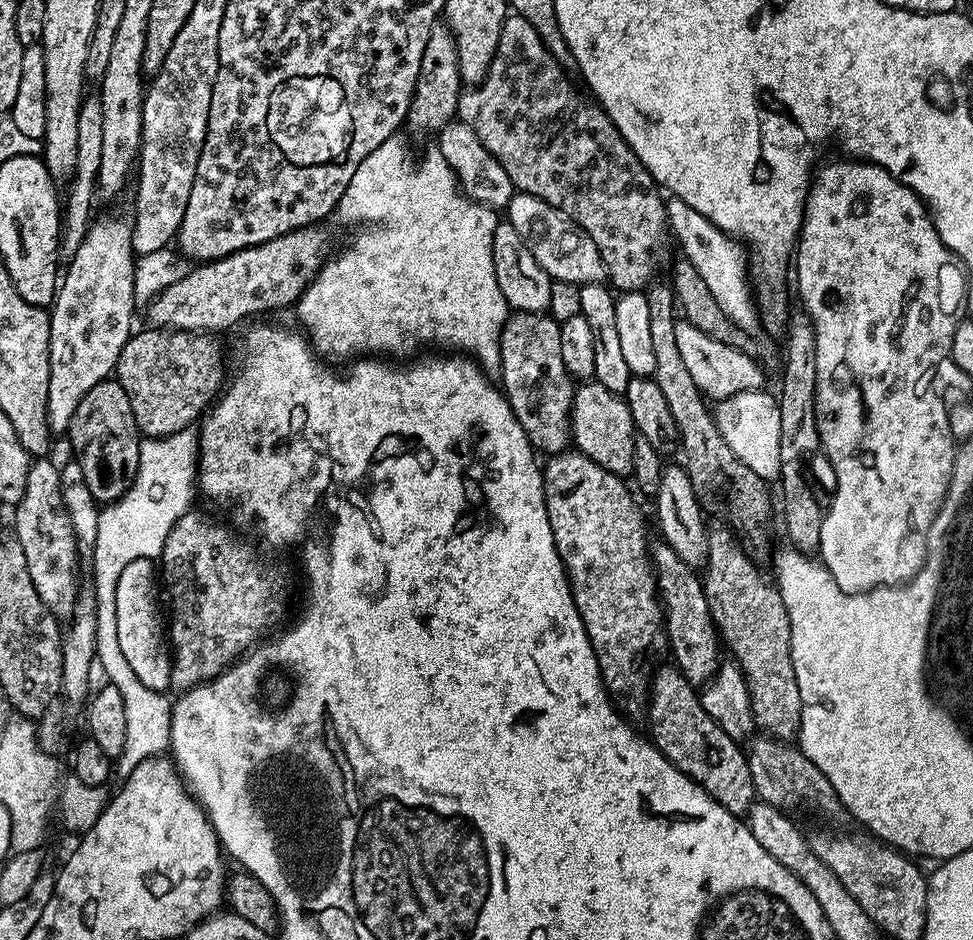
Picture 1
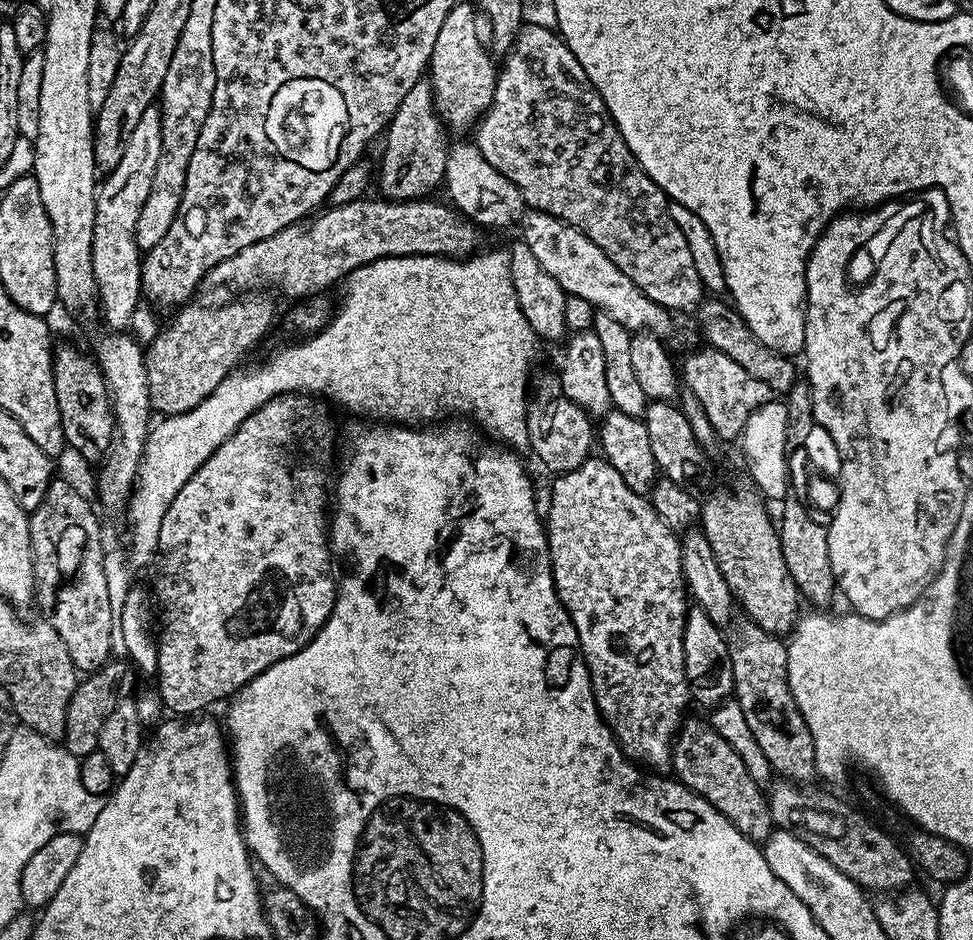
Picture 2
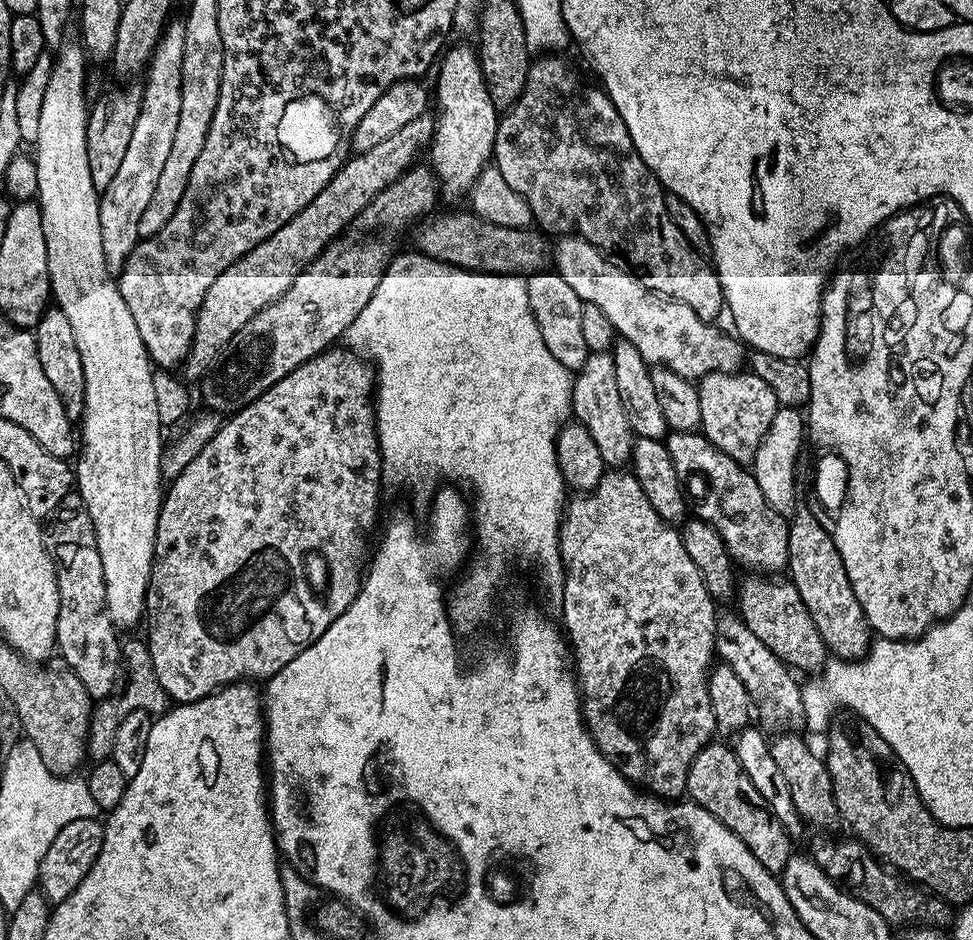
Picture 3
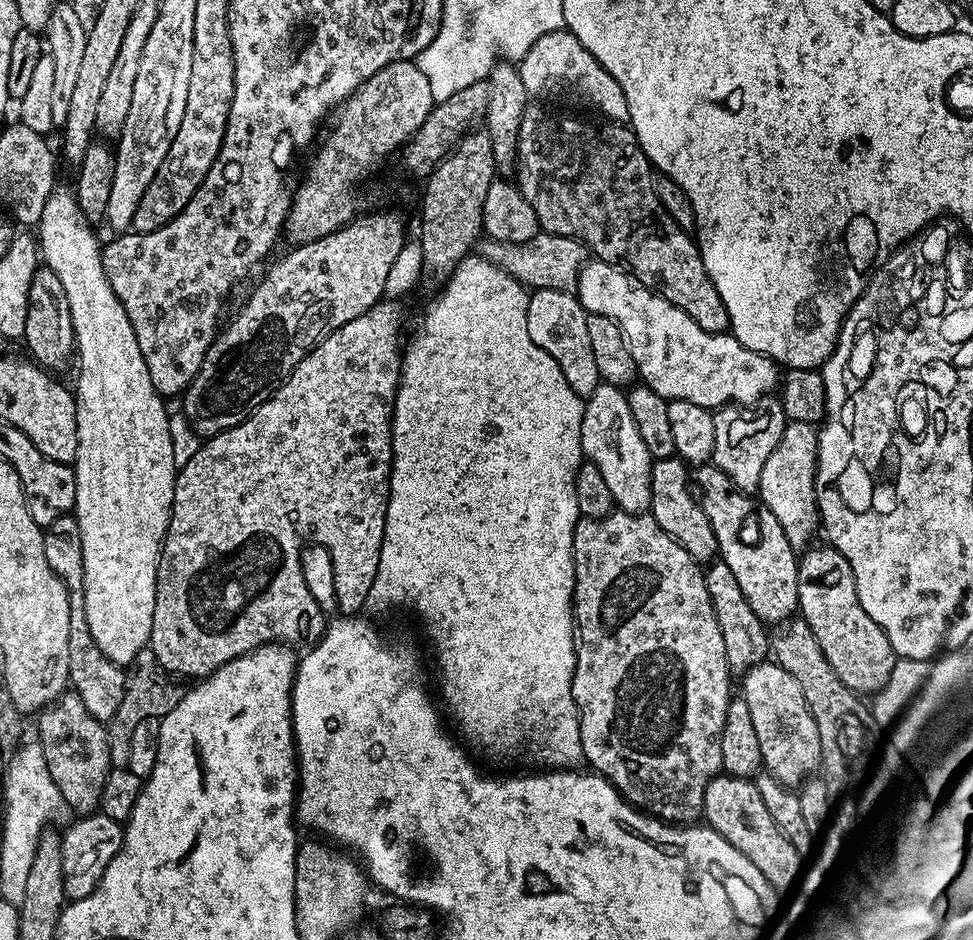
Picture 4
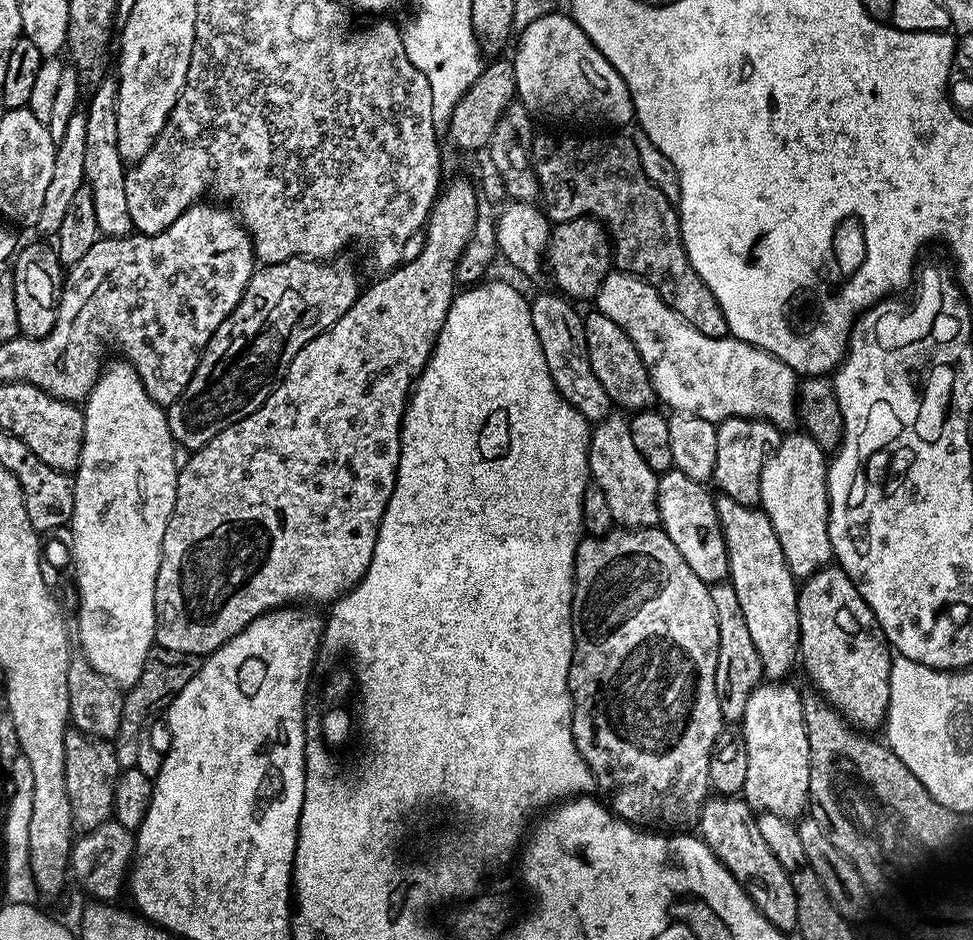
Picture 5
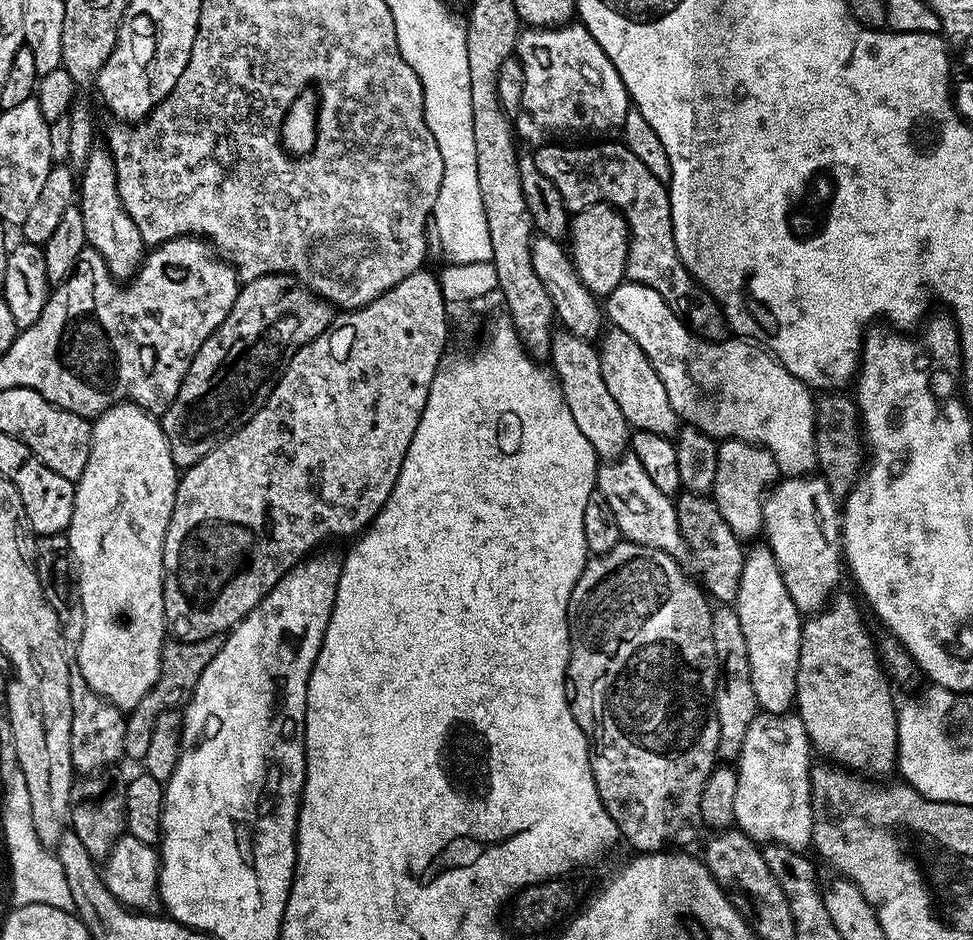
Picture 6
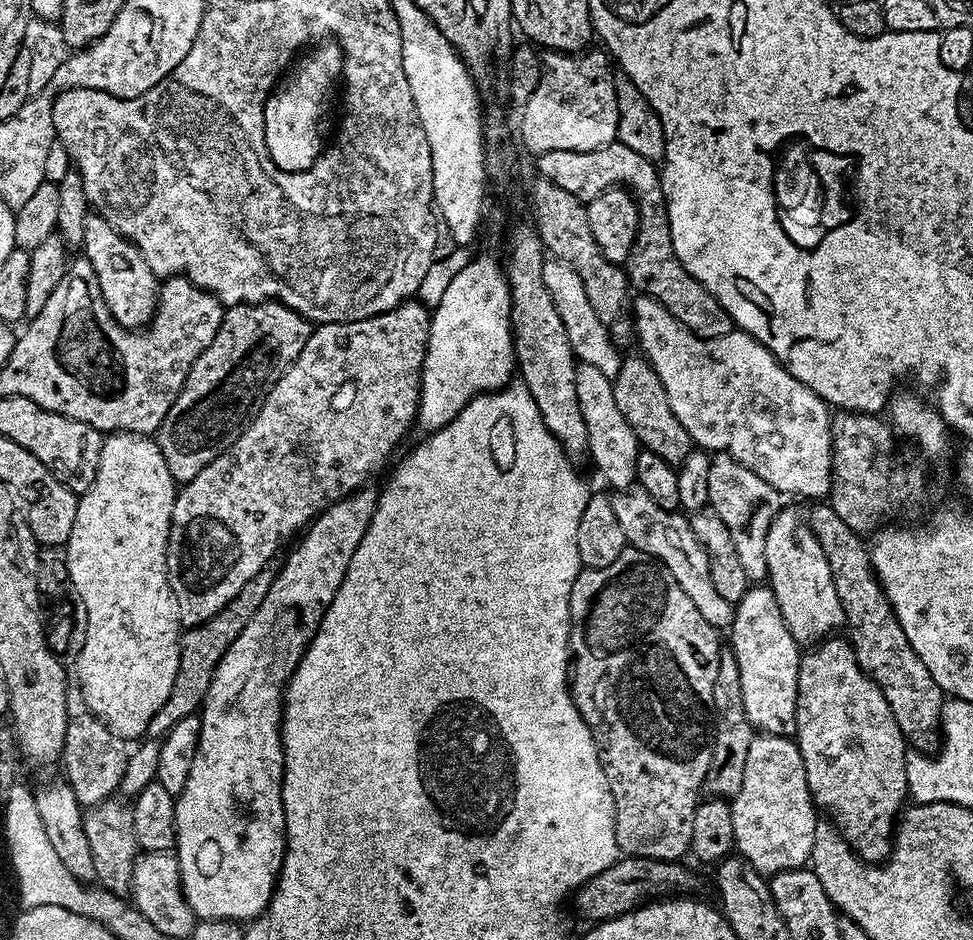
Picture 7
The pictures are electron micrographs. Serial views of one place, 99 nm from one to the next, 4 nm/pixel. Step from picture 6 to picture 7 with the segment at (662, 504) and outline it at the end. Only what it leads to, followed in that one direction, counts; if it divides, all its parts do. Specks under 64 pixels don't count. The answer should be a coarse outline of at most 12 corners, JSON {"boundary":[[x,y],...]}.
{"boundary":[[643,490],[617,491],[629,545],[664,564],[698,614],[727,629],[734,606],[714,590],[689,517]]}

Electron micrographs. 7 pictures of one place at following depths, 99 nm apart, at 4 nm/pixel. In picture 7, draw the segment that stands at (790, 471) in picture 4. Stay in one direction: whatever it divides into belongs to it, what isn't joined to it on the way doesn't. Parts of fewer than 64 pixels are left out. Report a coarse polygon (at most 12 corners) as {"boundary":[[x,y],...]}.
{"boundary":[[781,508],[767,583],[797,645],[844,624],[811,523]]}

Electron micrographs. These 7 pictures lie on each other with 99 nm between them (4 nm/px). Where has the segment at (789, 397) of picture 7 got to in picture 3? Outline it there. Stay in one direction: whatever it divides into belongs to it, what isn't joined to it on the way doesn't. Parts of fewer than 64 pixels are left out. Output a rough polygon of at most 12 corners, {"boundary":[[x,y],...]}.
{"boundary":[[573,234],[555,272],[649,366],[699,382],[739,339],[652,292]]}

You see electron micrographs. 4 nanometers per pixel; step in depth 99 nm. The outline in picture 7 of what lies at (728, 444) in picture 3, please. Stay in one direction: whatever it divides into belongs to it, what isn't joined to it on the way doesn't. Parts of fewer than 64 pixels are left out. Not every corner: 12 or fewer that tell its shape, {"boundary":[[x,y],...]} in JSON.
{"boundary":[[726,452],[708,503],[749,581],[767,581],[766,534],[786,500]]}

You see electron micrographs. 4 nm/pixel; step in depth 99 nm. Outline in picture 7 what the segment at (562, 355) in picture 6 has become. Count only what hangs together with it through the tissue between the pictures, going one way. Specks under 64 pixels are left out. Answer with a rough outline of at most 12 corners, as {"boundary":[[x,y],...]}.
{"boundary":[[577,363],[590,460],[612,490],[637,483],[642,451],[613,377]]}

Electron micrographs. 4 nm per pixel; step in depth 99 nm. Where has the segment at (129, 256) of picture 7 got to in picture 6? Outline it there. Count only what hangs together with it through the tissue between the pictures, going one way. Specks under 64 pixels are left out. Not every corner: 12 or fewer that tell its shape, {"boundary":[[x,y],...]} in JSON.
{"boundary":[[92,149],[78,178],[87,247],[131,280],[146,245],[122,206],[114,158]]}

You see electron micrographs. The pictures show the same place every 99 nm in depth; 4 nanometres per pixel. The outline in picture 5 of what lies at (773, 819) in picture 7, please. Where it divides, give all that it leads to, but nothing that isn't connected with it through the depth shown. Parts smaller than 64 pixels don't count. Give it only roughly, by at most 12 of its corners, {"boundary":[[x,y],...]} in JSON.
{"boundary":[[761,682],[742,721],[757,813],[805,815],[804,696]]}

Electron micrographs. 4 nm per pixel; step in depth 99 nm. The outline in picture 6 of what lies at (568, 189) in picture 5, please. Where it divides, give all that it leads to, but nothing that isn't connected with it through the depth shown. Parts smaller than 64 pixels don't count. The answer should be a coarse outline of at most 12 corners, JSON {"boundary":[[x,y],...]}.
{"boundary":[[623,144],[535,149],[569,213],[612,204],[628,221],[625,277],[685,328],[728,320],[682,262],[665,181]]}

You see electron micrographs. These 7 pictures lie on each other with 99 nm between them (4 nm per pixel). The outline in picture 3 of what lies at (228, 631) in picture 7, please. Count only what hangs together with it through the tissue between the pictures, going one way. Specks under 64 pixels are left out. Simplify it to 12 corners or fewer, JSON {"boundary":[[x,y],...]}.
{"boundary":[[125,639],[116,688],[92,709],[87,759],[111,760],[122,718],[163,714],[147,643]]}

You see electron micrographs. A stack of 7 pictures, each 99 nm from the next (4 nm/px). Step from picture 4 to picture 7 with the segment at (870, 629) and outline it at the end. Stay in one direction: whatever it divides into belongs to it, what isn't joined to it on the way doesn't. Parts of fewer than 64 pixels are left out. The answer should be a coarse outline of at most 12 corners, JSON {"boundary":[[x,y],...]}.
{"boundary":[[844,638],[800,657],[813,804],[892,852],[910,748]]}

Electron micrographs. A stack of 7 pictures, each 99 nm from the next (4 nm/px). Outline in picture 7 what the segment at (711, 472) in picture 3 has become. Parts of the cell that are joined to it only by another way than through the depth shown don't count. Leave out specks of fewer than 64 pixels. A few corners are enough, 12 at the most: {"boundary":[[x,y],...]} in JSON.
{"boundary":[[771,587],[735,605],[730,647],[753,729],[791,737],[801,649]]}

